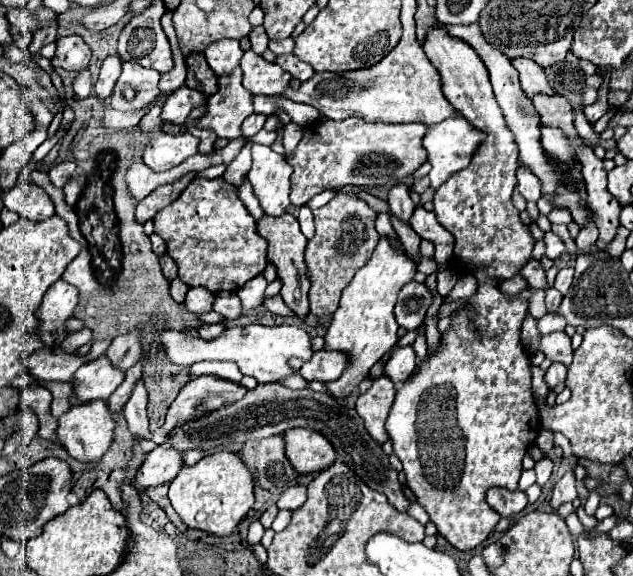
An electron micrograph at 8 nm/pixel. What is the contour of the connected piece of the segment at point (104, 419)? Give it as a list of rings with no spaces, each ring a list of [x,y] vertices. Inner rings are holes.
[[[102,400],[102,402],[86,402],[86,406],[72,406],[58,420],[56,436],[72,458],[82,460],[82,462],[98,462],[110,448],[114,440],[114,430],[116,430],[116,420],[112,416],[108,402]]]

